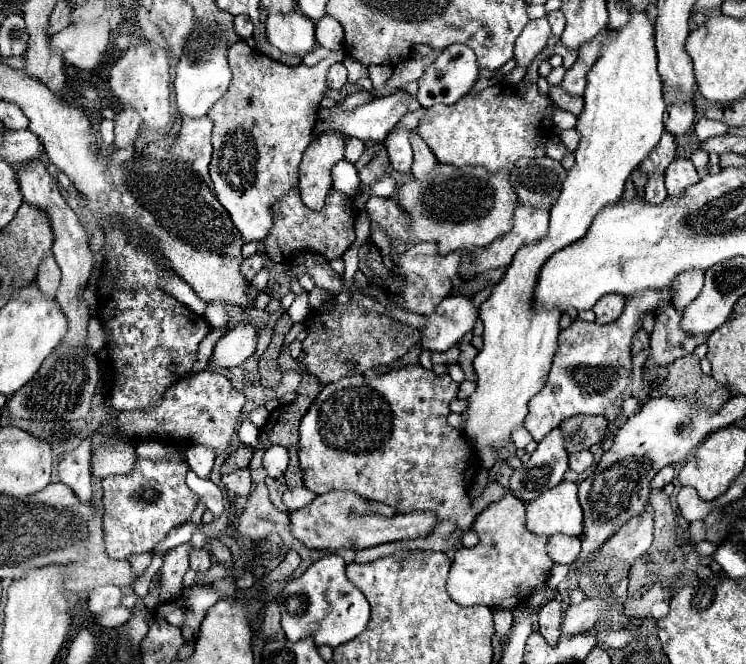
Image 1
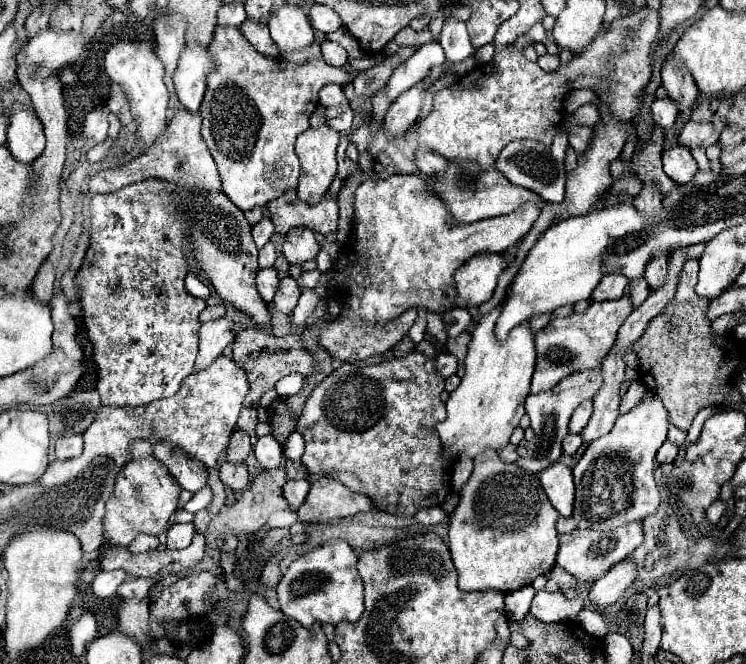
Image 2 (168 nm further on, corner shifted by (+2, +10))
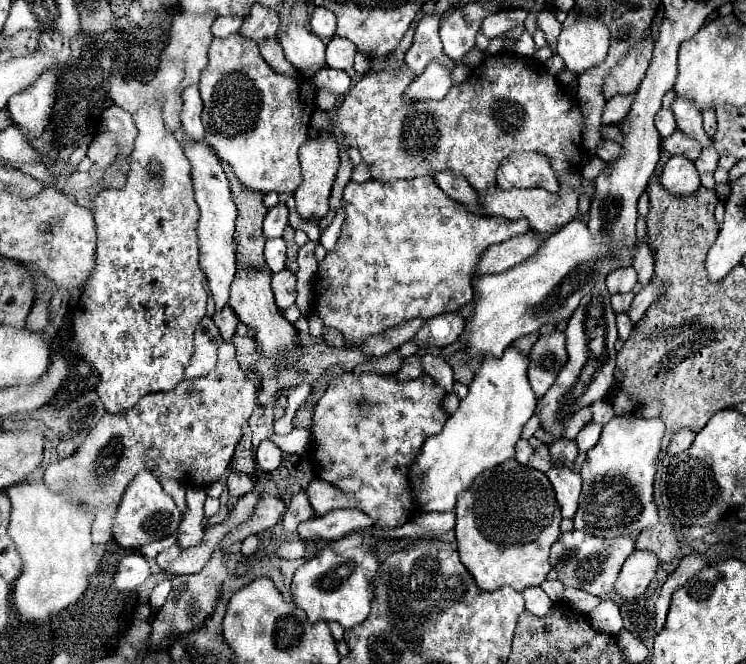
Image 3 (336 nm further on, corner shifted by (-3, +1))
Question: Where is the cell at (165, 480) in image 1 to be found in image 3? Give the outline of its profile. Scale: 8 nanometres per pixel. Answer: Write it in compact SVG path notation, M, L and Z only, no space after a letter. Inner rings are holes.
M140 471L134 481L128 485L128 489L124 491L124 497L120 501L118 513L114 517L114 525L112 525L112 533L114 539L128 549L138 549L150 541L156 539L164 539L168 535L174 535L178 529L182 515L176 507L176 503L172 501L170 495L164 493L162 485L158 483L158 479L152 475L152 471Z

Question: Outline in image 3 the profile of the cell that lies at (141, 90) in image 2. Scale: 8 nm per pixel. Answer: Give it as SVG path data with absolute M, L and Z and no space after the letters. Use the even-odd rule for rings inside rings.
M140 109L138 111L138 119L136 119L136 127L138 127L138 141L136 147L130 155L130 167L136 165L136 169L130 169L128 173L128 181L122 189L110 189L110 193L98 193L94 197L94 221L96 221L96 231L98 231L98 249L96 249L96 269L92 273L92 277L86 281L84 285L84 293L74 309L72 321L74 321L74 335L72 335L72 343L78 347L78 351L82 353L84 361L98 373L98 387L96 393L102 399L106 411L110 413L122 413L130 407L134 407L138 403L140 397L144 397L146 393L154 393L154 391L170 391L174 389L182 379L184 379L184 369L192 357L192 347L194 347L194 329L196 325L202 321L202 317L206 315L206 289L204 289L204 271L200 269L198 263L198 235L196 235L196 225L198 225L198 205L194 201L194 189L192 189L192 179L190 179L190 163L182 151L182 145L176 141L176 137L172 133L168 133L164 129L164 121L162 121L162 111L160 109Z

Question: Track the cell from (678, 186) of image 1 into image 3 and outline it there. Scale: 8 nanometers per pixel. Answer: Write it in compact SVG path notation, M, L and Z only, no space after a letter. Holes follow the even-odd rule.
M670 157L660 173L660 183L672 195L690 195L700 187L698 171L686 157Z

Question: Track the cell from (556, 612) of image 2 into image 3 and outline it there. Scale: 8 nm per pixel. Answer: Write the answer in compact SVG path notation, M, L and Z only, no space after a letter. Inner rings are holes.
M528 587L522 591L522 597L526 601L526 611L536 617L546 617L554 607L554 601L542 591L542 587Z

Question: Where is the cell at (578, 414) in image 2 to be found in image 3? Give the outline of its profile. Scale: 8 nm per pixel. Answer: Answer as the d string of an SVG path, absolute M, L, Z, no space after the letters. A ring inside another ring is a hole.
M584 407L584 409L576 411L576 413L566 421L562 437L566 437L566 439L574 439L576 433L578 433L586 423L590 423L590 421L592 421L592 411L590 411L590 407Z

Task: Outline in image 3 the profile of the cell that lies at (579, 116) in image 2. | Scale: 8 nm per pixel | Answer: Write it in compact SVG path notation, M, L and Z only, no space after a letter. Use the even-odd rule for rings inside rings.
M628 93L628 95L620 95L620 97L608 99L606 107L604 107L604 113L602 113L602 123L604 125L616 125L616 123L620 123L628 115L630 105L634 101L634 95L636 93Z

